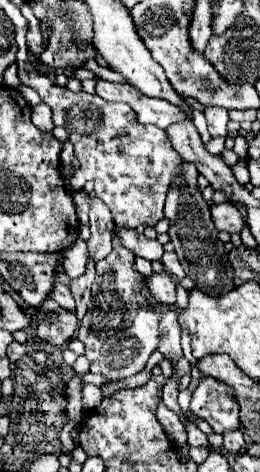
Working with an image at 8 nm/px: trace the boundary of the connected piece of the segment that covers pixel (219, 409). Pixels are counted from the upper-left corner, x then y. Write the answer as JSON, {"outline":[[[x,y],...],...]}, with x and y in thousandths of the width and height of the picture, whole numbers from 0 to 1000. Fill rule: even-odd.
{"outline":[[[769,794],[762,820],[738,828],[731,871],[785,888],[831,917],[915,909],[915,854],[877,816],[823,799]]]}

